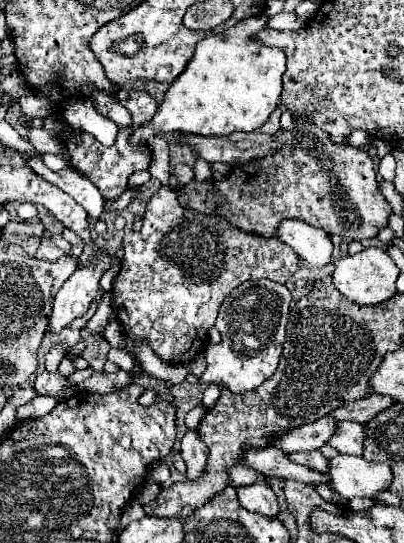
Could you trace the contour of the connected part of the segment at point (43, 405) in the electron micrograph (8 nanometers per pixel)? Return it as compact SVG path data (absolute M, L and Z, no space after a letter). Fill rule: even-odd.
M36 396L32 402L28 402L26 406L20 406L20 408L18 408L18 418L20 418L20 420L28 420L28 418L46 416L56 404L58 404L56 398L50 398L50 396Z

